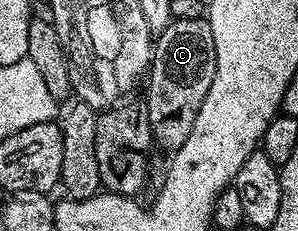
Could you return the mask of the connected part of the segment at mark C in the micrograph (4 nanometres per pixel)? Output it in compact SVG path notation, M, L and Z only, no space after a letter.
M207 18L202 19L173 19L168 24L167 29L159 32L155 36L154 46L152 48L152 66L150 74L146 79L146 87L148 83L148 104L146 110L148 113L148 123L152 127L155 138L162 146L168 150L168 153L174 153L182 145L186 145L186 137L190 137L190 129L194 129L194 117L198 117L198 109L202 109L202 101L206 101L206 93L210 93L210 81L214 81L214 69L216 68L216 50L214 49L214 33L210 29Z

